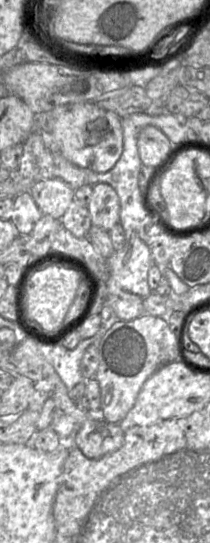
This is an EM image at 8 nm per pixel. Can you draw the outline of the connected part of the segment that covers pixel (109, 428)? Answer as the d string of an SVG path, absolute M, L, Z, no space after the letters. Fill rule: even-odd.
M91 418L79 427L75 443L86 457L99 459L122 446L124 431L118 423Z

